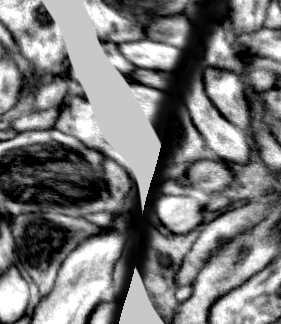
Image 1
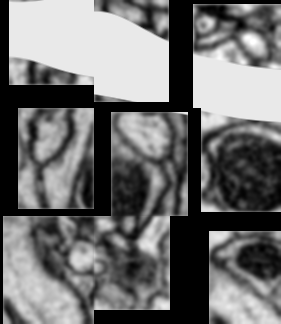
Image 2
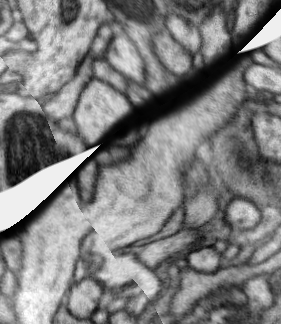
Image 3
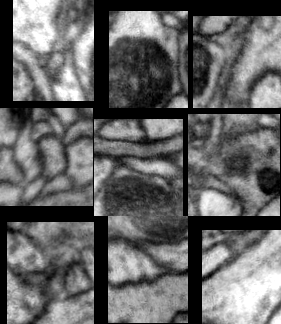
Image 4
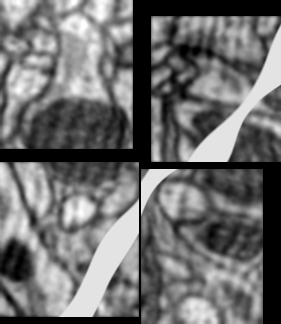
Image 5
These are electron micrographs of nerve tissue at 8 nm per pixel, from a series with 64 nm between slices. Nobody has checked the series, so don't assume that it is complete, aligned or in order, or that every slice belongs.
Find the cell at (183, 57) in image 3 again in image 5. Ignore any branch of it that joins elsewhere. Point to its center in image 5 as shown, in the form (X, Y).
(156, 23)

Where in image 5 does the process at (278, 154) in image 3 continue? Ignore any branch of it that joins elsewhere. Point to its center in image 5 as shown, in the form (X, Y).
(27, 76)

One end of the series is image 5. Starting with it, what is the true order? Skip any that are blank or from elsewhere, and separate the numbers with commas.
5, 4, 2, 1, 3

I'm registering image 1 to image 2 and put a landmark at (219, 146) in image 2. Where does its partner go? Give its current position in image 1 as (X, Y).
(84, 150)

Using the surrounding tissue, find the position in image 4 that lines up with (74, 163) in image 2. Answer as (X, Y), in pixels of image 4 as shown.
(148, 244)

